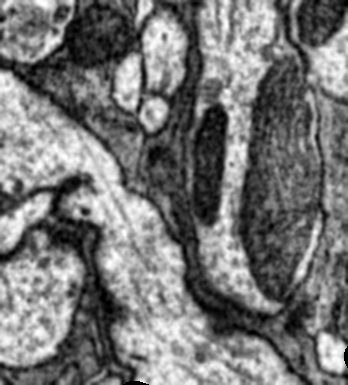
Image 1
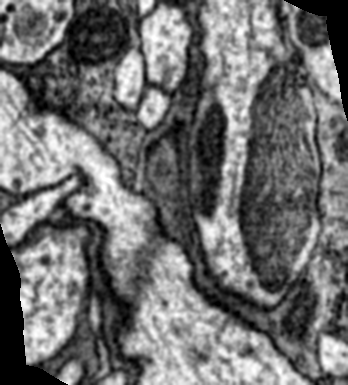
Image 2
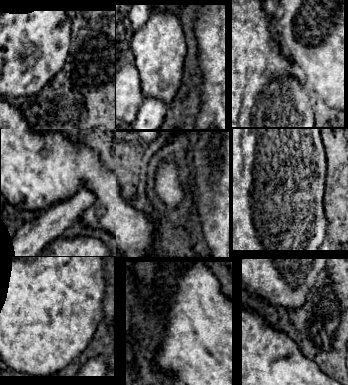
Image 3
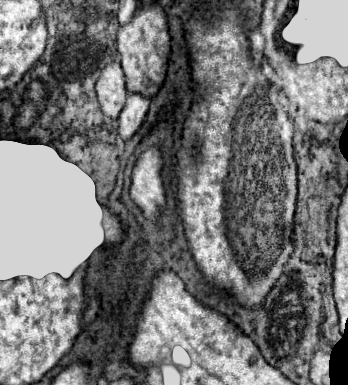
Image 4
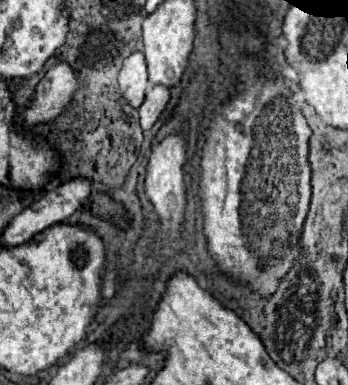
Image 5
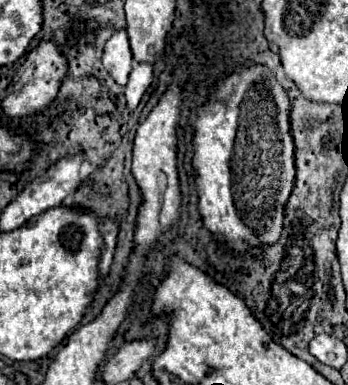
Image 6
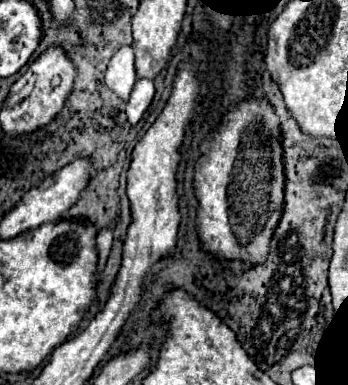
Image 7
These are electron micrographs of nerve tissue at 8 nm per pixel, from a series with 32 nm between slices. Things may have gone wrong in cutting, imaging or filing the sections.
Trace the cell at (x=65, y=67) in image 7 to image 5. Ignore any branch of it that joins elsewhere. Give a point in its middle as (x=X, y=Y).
(x=55, y=93)

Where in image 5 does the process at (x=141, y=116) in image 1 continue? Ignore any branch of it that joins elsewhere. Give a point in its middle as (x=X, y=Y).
(x=158, y=98)

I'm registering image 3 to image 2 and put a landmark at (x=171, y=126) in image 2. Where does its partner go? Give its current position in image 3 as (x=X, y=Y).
(x=172, y=141)

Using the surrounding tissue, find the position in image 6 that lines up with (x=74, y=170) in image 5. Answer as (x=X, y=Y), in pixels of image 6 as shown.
(x=61, y=155)

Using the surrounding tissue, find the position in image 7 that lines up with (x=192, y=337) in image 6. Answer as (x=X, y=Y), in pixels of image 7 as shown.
(x=177, y=360)

